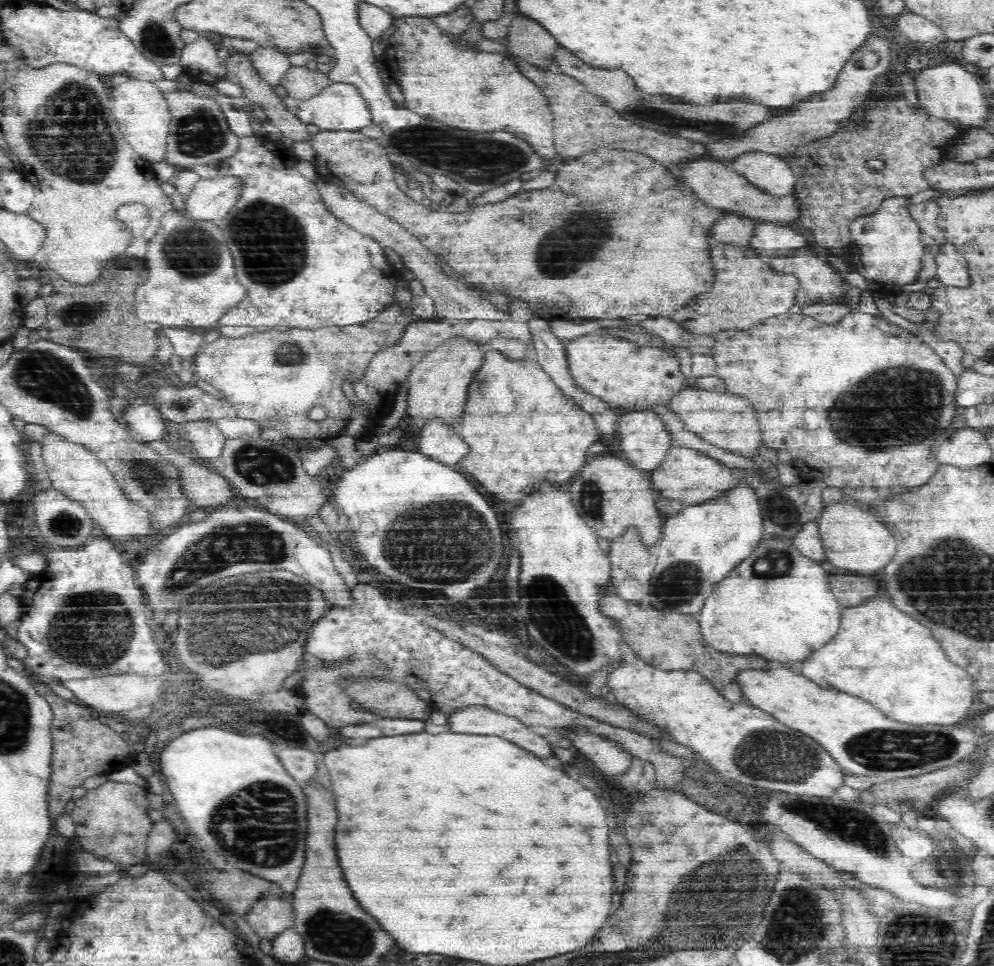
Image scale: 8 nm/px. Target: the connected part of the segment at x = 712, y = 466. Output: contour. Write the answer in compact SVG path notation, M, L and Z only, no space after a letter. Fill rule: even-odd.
M671 445L665 451L661 464L650 472L652 486L657 495L668 499L678 499L683 506L700 503L705 499L718 495L722 490L732 486L732 472L715 458L702 454L697 450Z

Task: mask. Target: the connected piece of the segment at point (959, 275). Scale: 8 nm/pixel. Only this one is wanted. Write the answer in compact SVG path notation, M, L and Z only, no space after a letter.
M952 243L939 246L935 251L937 263L935 283L937 285L963 289L973 283L966 259Z

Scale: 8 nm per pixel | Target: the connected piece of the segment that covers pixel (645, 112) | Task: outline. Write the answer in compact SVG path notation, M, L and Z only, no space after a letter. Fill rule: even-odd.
M556 44L553 52L548 56L548 64L554 64L560 72L574 78L575 82L584 82L586 88L604 100L608 106L618 110L622 118L628 118L632 122L640 122L640 126L648 126L652 130L671 132L672 134L683 135L684 138L691 138L705 146L712 142L718 142L728 136L740 136L760 120L770 116L767 106L760 106L748 100L730 100L730 102L714 102L714 104L686 104L686 102L672 102L666 94L648 94L642 92L634 78L630 78L624 70L618 68L596 68L584 62L578 54L572 52L563 44Z

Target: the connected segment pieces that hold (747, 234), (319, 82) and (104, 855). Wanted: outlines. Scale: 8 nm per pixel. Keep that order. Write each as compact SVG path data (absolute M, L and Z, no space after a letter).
M734 214L722 217L712 227L710 244L730 242L738 243L740 246L749 246L759 226L763 224L764 220L748 215Z
M306 66L290 67L279 82L286 88L287 94L294 98L308 98L330 83L324 73L317 69L308 69Z
M107 781L95 789L88 789L81 798L75 799L71 818L75 836L86 852L99 859L109 859L118 867L147 862L149 830L153 822L148 818L148 789L134 783Z

